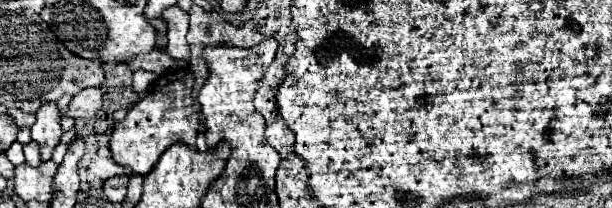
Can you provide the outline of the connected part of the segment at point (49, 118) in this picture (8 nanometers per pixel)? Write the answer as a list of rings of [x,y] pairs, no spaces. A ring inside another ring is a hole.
[[[43,102],[35,114],[35,124],[31,126],[31,138],[41,146],[41,160],[49,160],[53,148],[59,144],[63,134],[59,124],[59,108],[55,102]]]

